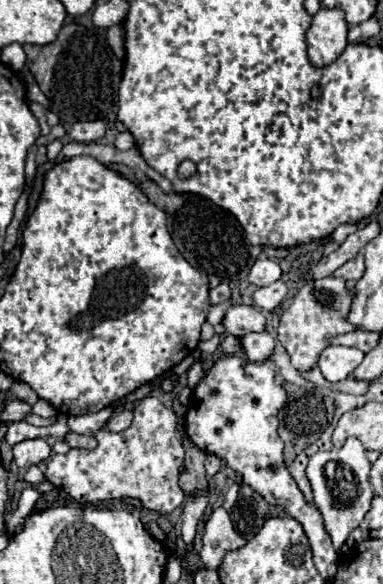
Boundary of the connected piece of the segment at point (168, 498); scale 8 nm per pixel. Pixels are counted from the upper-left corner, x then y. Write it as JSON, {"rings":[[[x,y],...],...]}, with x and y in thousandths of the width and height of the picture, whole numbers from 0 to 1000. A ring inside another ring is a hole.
{"rings":[[[399,682],[368,685],[347,702],[347,726],[332,736],[305,743],[258,736],[258,760],[248,771],[138,777],[123,795],[117,818],[211,863],[285,853],[363,853],[384,873],[441,880],[483,856],[483,846],[462,829],[467,801],[478,795],[478,764],[457,729],[462,719],[446,699],[431,699]]]}

